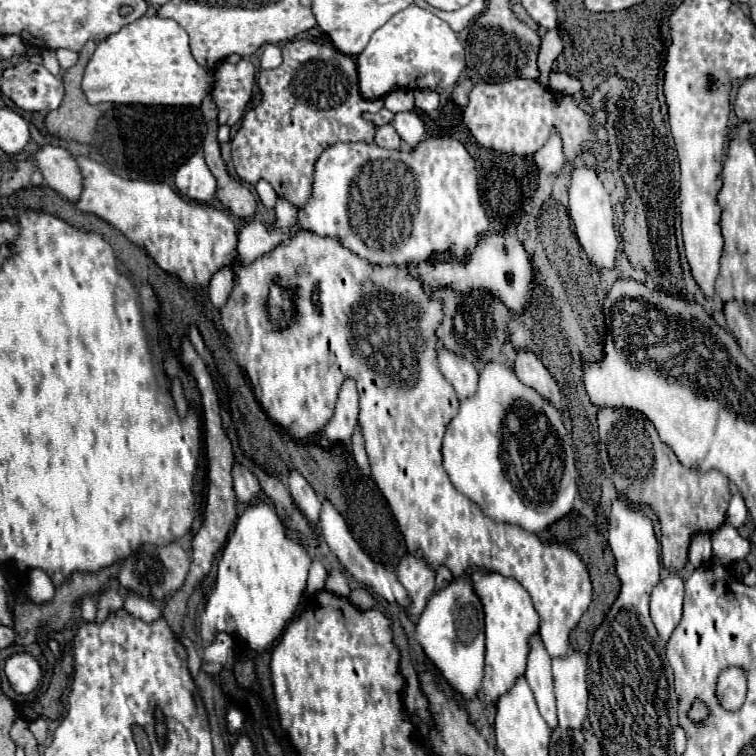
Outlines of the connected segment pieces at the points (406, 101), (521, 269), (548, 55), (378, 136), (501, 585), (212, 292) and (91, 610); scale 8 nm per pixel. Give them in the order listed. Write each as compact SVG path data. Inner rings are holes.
M395 89L391 91L389 95L385 95L383 99L385 107L391 111L391 113L401 113L401 111L411 111L415 105L413 105L413 91L409 89Z
M485 235L477 251L473 251L473 255L465 263L451 261L451 263L437 263L435 267L421 263L419 267L409 265L409 269L413 277L417 277L419 281L429 281L433 289L447 285L459 293L469 293L471 289L481 287L483 291L497 295L513 313L521 311L529 303L529 293L533 283L529 253L523 249L517 235Z
M553 29L553 31L547 31L543 37L541 37L541 51L539 51L539 83L547 85L547 75L551 71L551 65L553 61L559 57L559 53L563 51L563 43L561 43L561 37L559 33Z
M383 125L375 133L375 143L383 149L399 149L401 137L397 135L397 131L391 125Z
M477 569L471 571L471 581L477 587L477 595L481 595L485 609L485 637L487 637L487 653L485 653L485 677L483 677L483 697L487 703L497 703L497 699L509 693L517 681L525 673L527 655L531 651L531 639L539 633L539 613L533 607L529 593L515 581L505 579L497 573L481 573Z
M225 267L225 269L217 271L209 283L209 299L215 309L221 309L225 305L231 289L233 289L233 273L231 273L231 269Z
M85 595L85 597L79 599L79 609L81 609L81 617L83 617L85 621L95 621L95 611L97 611L97 607L95 607L95 601L93 601L89 595Z

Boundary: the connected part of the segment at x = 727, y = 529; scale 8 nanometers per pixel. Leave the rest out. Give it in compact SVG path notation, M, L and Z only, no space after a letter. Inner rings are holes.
M723 523L713 535L713 555L717 555L717 559L721 559L721 563L735 563L735 561L743 561L747 559L749 551L751 551L751 541L743 535L739 535L737 529L733 529L731 525Z

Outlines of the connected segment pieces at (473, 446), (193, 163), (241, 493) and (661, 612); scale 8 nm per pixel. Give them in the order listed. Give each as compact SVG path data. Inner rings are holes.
M489 361L479 373L475 395L459 401L459 411L447 425L441 451L443 467L453 487L475 501L491 519L539 533L573 509L573 499L577 495L573 437L565 429L559 411L551 403L545 403L531 387L525 387L513 369L499 361ZM509 413L517 415L517 425L507 421Z
M195 153L185 165L175 173L175 187L189 199L197 203L207 203L215 195L215 177L207 169L203 155Z
M235 463L235 467L233 467L233 483L235 483L237 499L241 503L249 505L249 503L253 503L253 501L259 499L261 485L259 485L257 477L249 469L245 469L243 465L239 465L239 463Z
M671 573L651 593L651 617L659 631L659 637L667 641L681 621L681 605L685 595L685 583L679 575Z

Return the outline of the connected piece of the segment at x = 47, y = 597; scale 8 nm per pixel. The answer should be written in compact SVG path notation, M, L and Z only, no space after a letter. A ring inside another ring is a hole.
M33 569L29 575L29 597L37 603L47 603L53 599L53 595L55 595L55 585L51 577L41 569Z

